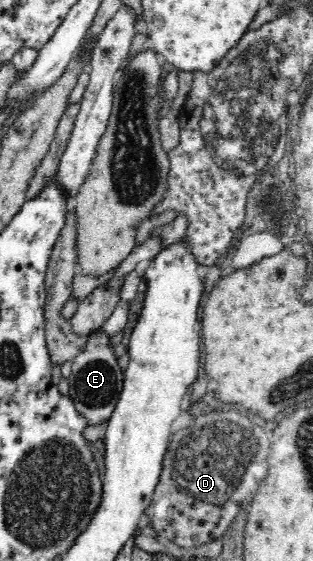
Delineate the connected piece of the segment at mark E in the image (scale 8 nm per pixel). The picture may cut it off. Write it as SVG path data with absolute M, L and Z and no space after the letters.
M94 331L88 346L73 358L69 381L69 395L78 413L89 420L89 426L108 422L118 402L124 375L111 345L111 338L103 332Z

